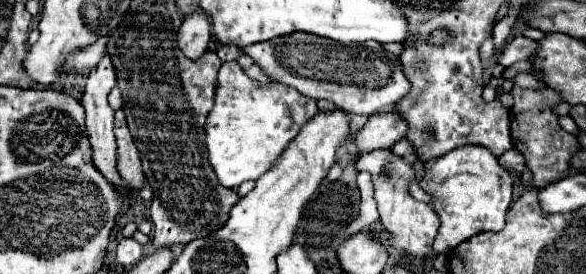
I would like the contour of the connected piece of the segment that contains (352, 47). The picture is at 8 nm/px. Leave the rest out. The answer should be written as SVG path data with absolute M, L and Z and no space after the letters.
M293 32L267 42L257 42L243 50L271 80L283 82L309 98L331 100L337 108L353 114L373 116L383 112L387 106L403 100L411 90L411 82L403 72L401 60L377 42L341 44L317 34Z

